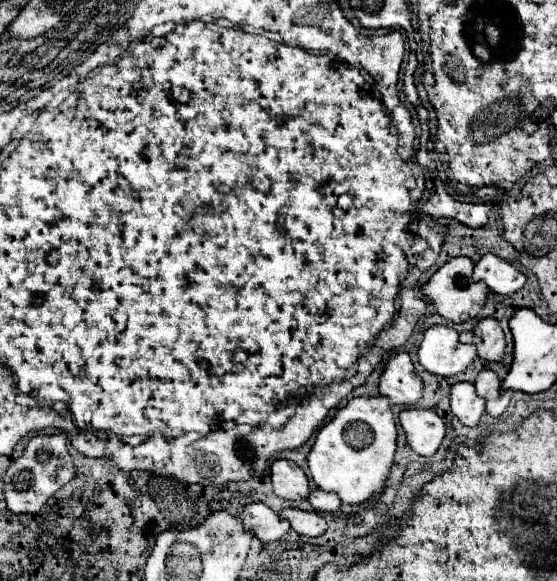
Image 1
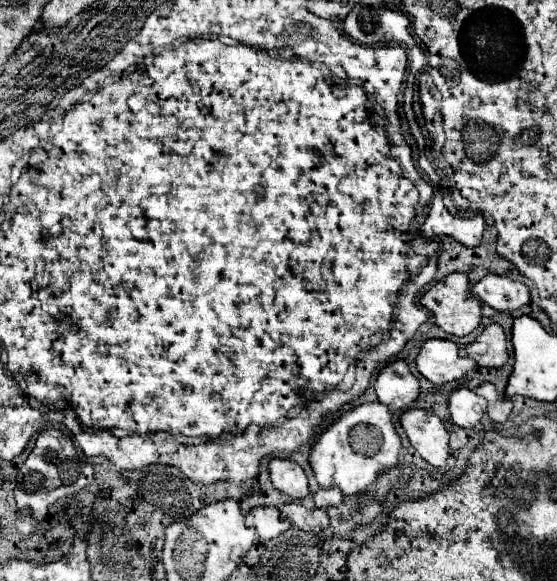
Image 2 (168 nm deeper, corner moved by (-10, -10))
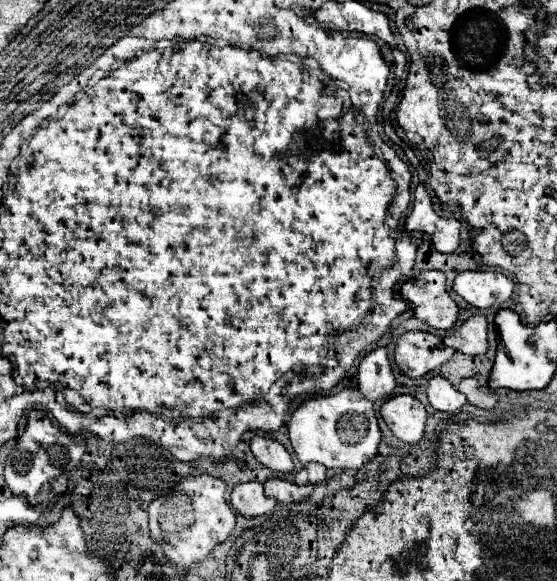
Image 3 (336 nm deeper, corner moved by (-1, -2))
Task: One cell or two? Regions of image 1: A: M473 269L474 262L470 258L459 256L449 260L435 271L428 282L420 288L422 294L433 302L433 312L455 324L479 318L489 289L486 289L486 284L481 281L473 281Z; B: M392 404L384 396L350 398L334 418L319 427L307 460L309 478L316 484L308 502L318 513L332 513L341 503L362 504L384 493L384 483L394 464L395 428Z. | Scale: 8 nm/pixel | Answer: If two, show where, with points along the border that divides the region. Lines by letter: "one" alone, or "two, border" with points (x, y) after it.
A: one
B: two, border (316, 488), (332, 491), (342, 502)

